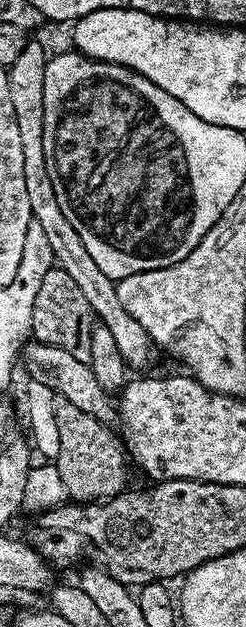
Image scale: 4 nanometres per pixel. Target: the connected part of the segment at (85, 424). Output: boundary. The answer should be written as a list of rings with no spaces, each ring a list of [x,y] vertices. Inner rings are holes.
[[[56,394],[53,403],[53,415],[55,416],[55,436],[57,438],[57,456],[53,464],[59,469],[61,480],[66,489],[66,496],[75,503],[98,503],[108,497],[115,497],[124,492],[127,485],[127,463],[123,459],[124,448],[118,436],[115,437],[107,430],[104,422],[98,421],[93,415],[81,411],[69,399]]]

